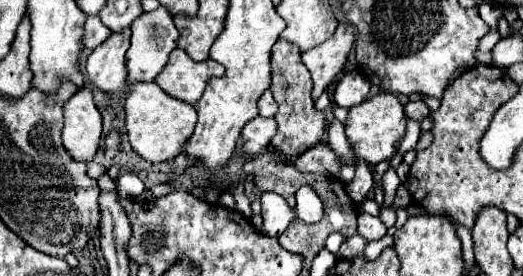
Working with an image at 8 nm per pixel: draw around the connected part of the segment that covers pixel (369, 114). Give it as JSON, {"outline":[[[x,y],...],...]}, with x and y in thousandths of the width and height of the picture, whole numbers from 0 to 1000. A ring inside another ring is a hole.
{"outline":[[[723,337],[711,359],[700,359],[685,380],[673,380],[665,395],[665,424],[658,438],[662,504],[673,525],[673,547],[681,576],[704,583],[711,598],[750,576],[753,562],[753,518],[769,511],[776,489],[776,417],[772,388],[750,337]]]}

